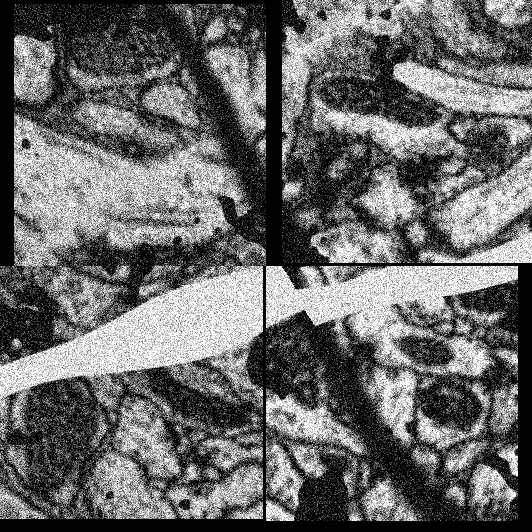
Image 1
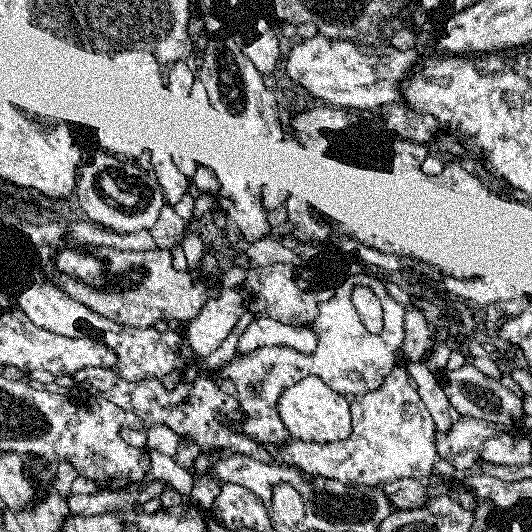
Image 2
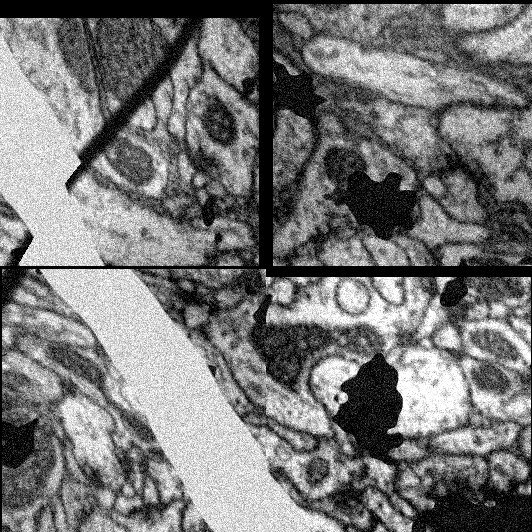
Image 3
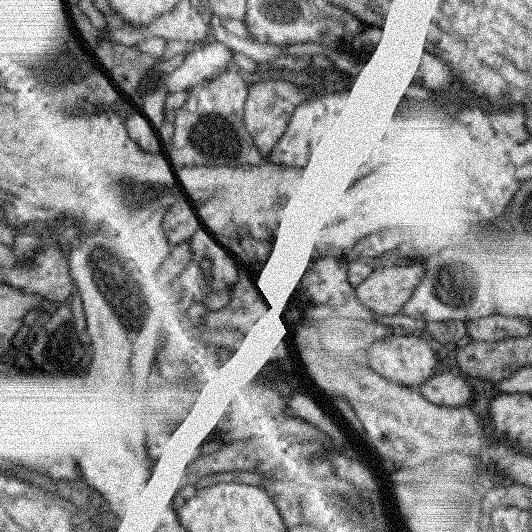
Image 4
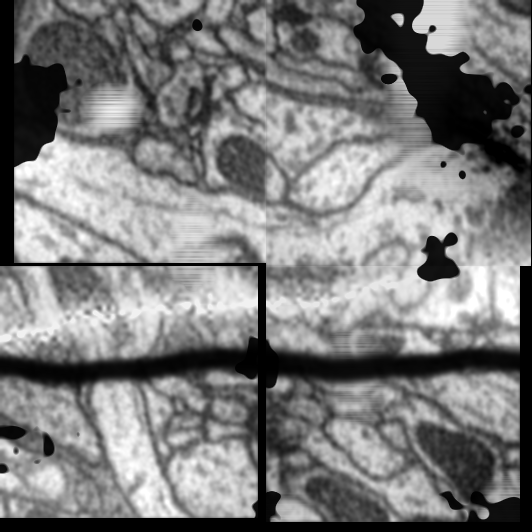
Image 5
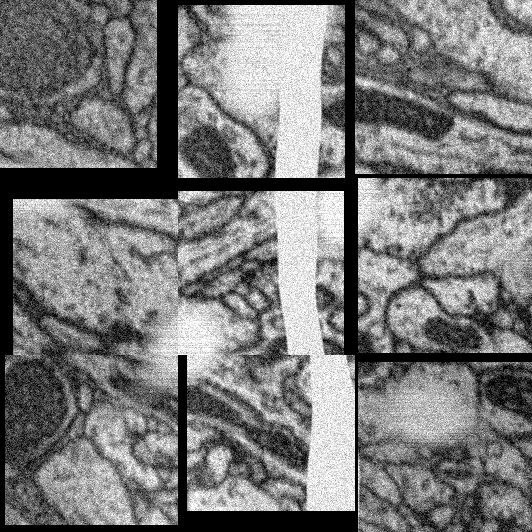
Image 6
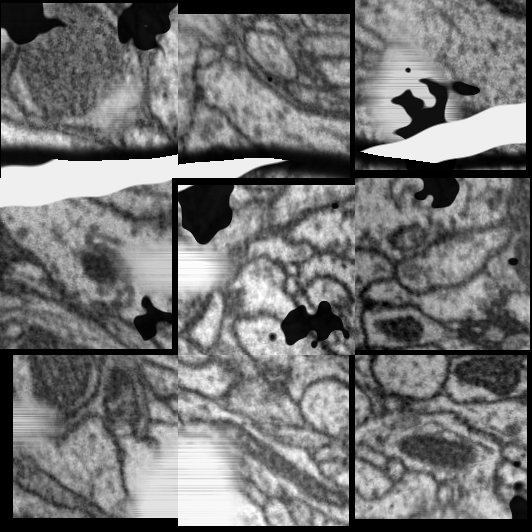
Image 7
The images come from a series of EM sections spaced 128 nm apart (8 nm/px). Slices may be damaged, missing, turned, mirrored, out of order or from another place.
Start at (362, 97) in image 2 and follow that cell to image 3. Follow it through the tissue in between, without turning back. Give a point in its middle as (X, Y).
(398, 75)

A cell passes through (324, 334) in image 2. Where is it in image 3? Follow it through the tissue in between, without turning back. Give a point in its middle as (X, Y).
(266, 354)

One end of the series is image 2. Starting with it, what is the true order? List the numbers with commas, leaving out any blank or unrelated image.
2, 3, 1, 6, 7, 5, 4

